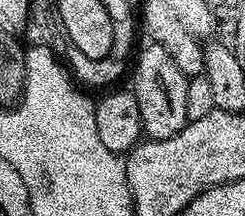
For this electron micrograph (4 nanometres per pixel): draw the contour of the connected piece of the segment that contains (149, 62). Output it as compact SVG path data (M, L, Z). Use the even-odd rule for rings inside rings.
M147 44L147 47L140 52L139 59L135 62L135 75L131 78L129 89L137 100L143 133L148 139L169 140L169 136L177 136L177 132L181 132L181 128L187 125L185 116L187 80L188 75L183 74L181 68L177 68L173 56L169 56L165 48Z

